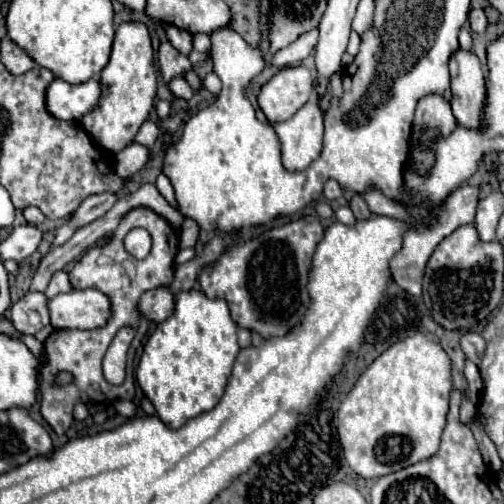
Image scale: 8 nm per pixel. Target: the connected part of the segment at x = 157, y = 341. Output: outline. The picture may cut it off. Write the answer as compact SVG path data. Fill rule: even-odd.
M200 290L176 294L174 314L160 322L148 338L136 368L136 380L142 392L166 426L180 428L190 418L212 410L220 402L240 352L236 332L238 326L230 318L226 302L210 300Z

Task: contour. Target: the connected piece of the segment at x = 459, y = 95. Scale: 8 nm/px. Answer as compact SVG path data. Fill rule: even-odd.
M458 50L450 58L452 112L460 126L482 130L482 106L486 106L486 76L474 52Z

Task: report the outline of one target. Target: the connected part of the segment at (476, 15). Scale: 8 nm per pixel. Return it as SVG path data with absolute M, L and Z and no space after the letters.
M480 8L470 10L470 26L472 26L472 32L476 32L476 34L482 34L486 30L488 22L486 22L484 10L480 10Z

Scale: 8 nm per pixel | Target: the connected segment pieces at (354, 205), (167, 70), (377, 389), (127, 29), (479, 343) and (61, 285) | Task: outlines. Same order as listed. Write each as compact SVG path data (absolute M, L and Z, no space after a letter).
M354 196L354 198L350 200L350 208L352 208L356 220L368 220L368 218L372 218L372 212L368 210L366 202L364 202L360 196Z
M170 42L160 44L158 62L160 62L160 70L166 84L170 82L170 78L182 76L186 70L190 70L190 60L182 52L178 52Z
M416 332L384 350L364 370L336 414L334 424L348 466L372 480L434 456L446 426L450 388L450 358L426 334Z
M122 22L116 28L110 62L100 74L100 86L100 100L96 108L82 118L82 126L102 148L118 154L130 142L134 142L140 126L154 106L156 96L154 50L150 44L150 32L144 22Z
M466 332L462 336L462 350L474 364L478 364L482 360L482 354L486 352L486 342L484 342L484 338L480 334Z
M58 270L58 272L52 276L52 280L50 280L48 288L46 288L46 298L54 298L54 296L58 296L58 294L62 294L62 292L70 292L70 290L72 290L72 286L70 286L68 272L66 272L66 270Z

